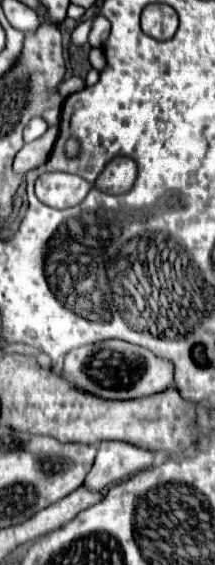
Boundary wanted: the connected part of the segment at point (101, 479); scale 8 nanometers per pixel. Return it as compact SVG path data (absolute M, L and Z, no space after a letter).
M103 441L99 445L95 465L91 467L83 487L89 491L101 491L109 483L125 479L131 473L143 471L153 465L155 455L151 451L133 447L121 441Z

